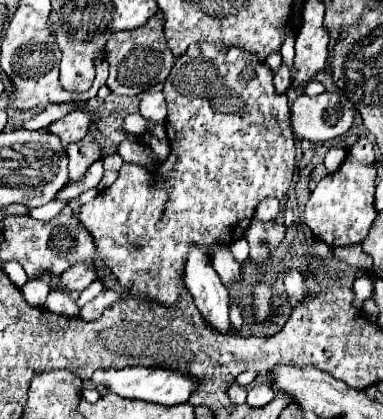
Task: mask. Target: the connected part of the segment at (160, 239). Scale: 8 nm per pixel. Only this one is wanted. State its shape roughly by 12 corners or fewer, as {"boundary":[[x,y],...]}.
{"boundary":[[189,46],[169,158],[81,206],[125,294],[169,310],[187,252],[243,238],[295,170],[255,54]]}

